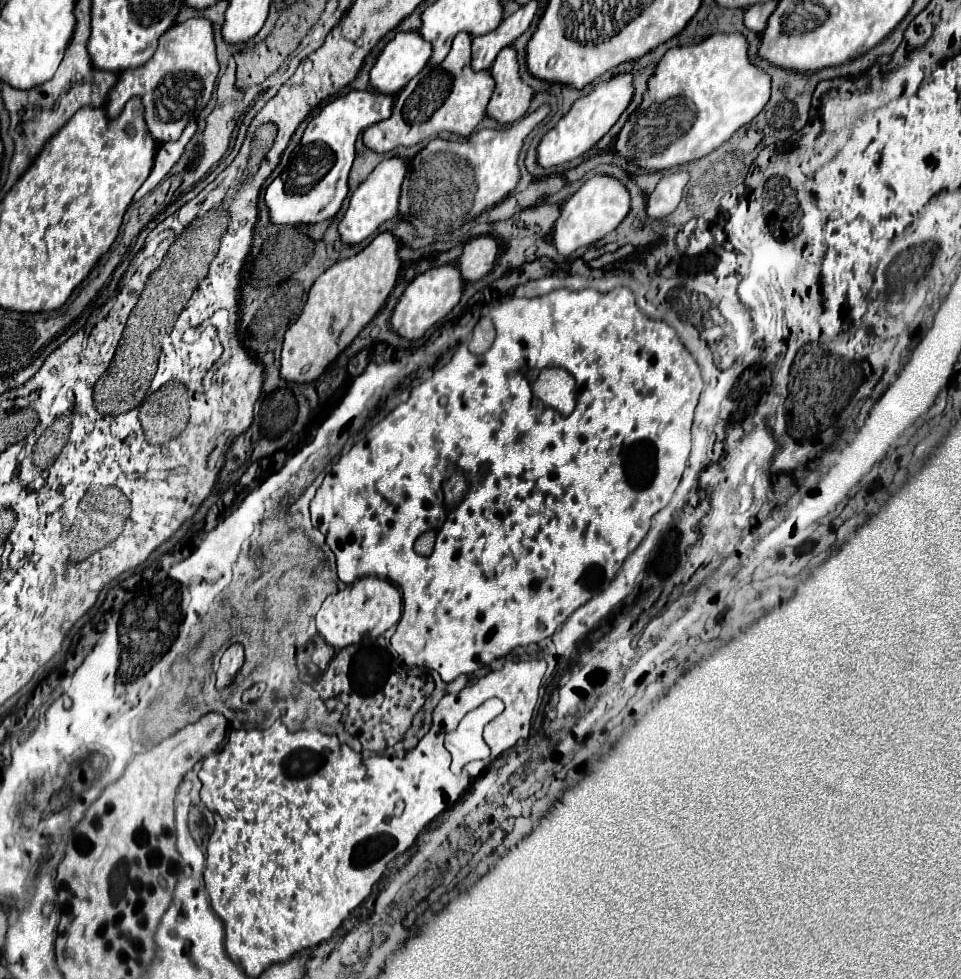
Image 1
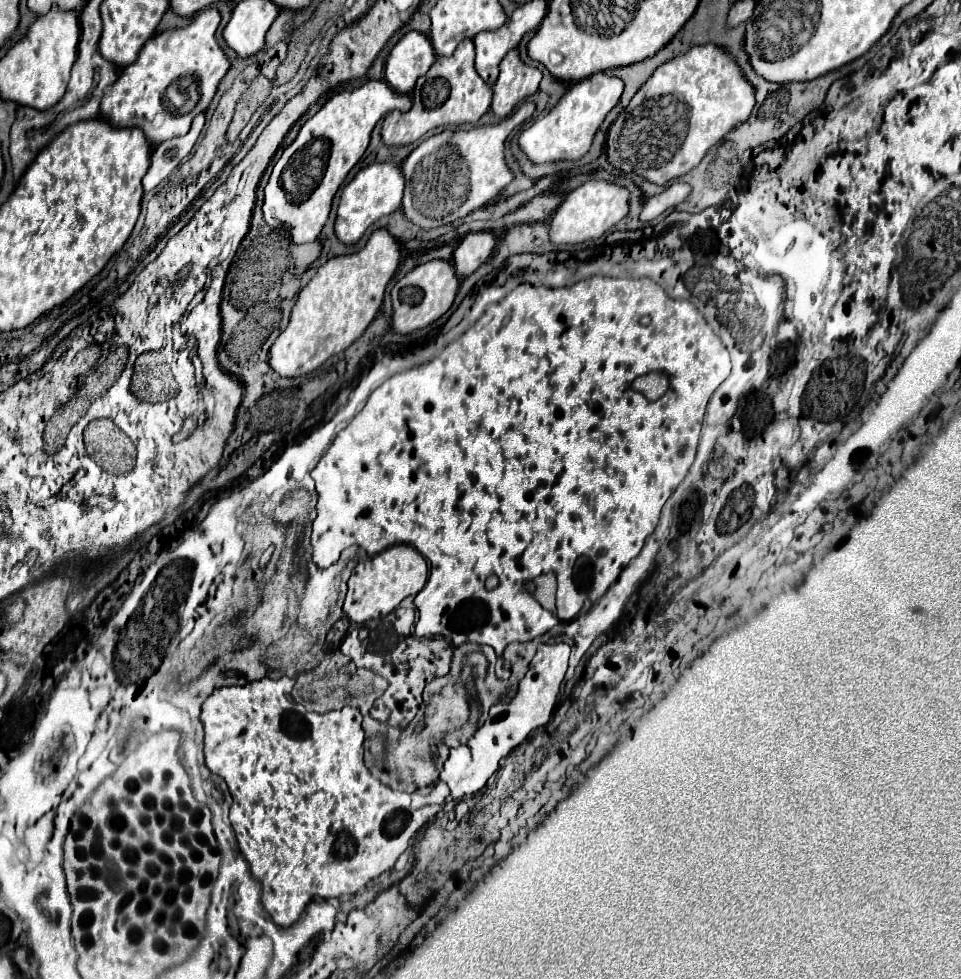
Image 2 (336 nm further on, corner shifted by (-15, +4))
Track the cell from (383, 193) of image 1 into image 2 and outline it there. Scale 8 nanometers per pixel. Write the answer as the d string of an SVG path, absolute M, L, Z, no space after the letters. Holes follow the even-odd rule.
M375 162L357 172L357 176L345 184L339 200L339 210L335 218L335 236L343 244L355 244L361 240L363 232L379 218L399 210L403 196L403 174L393 162Z

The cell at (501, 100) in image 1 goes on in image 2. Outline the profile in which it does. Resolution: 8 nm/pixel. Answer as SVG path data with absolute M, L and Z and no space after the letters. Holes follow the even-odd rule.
M511 50L499 64L499 80L493 86L491 112L497 118L507 118L515 106L539 90L541 70L521 62L519 52Z

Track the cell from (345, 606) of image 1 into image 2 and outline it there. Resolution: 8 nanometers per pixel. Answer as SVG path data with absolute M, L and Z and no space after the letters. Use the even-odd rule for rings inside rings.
M395 544L387 550L357 564L349 578L349 592L343 604L343 612L351 622L363 624L371 618L393 612L407 596L415 596L427 582L427 560L411 544Z

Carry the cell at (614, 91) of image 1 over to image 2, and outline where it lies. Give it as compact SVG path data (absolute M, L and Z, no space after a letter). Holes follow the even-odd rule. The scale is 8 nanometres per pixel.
M605 72L579 80L565 92L565 96L547 116L535 120L527 130L521 132L519 148L533 164L583 158L589 152L591 140L599 130L601 122L605 120L609 110L613 110L615 104L619 102L621 92L623 92L623 82L615 76L607 76Z

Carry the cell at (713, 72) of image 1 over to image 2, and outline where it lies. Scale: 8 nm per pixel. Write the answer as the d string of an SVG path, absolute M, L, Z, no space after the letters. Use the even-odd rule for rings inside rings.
M713 44L693 46L683 56L675 56L667 64L655 70L655 76L643 84L643 88L633 96L627 108L621 110L617 120L611 124L605 140L605 154L609 164L623 172L635 172L653 184L667 184L671 178L687 174L695 168L707 154L709 144L721 140L737 124L745 122L755 106L755 88L747 84L741 68L731 60L731 56Z

